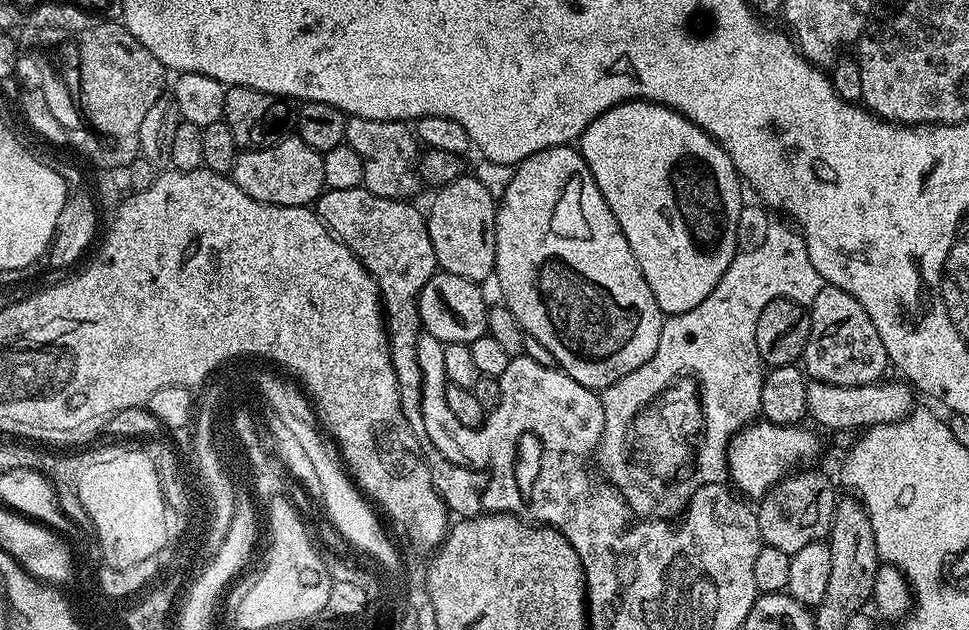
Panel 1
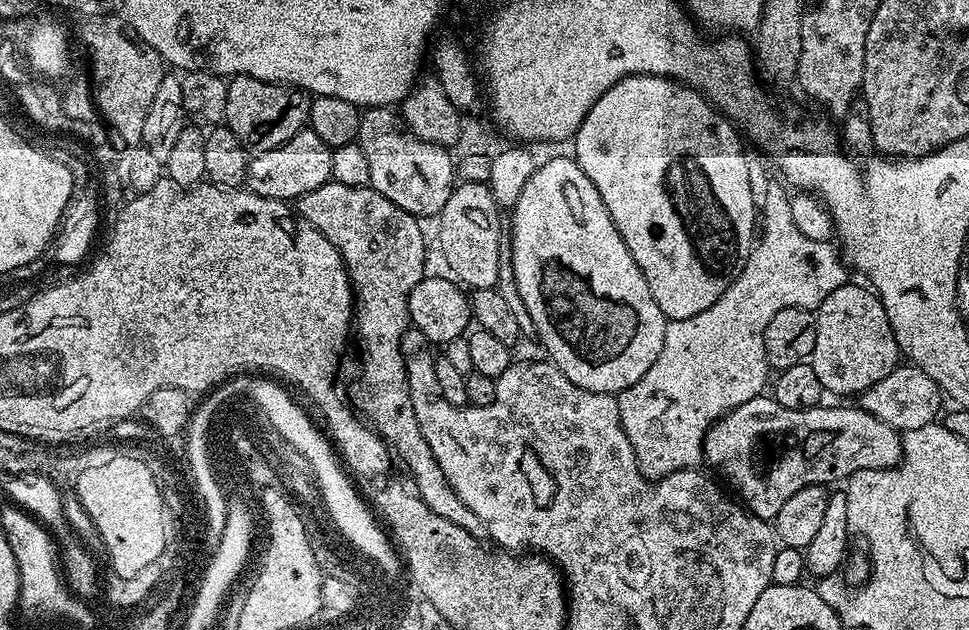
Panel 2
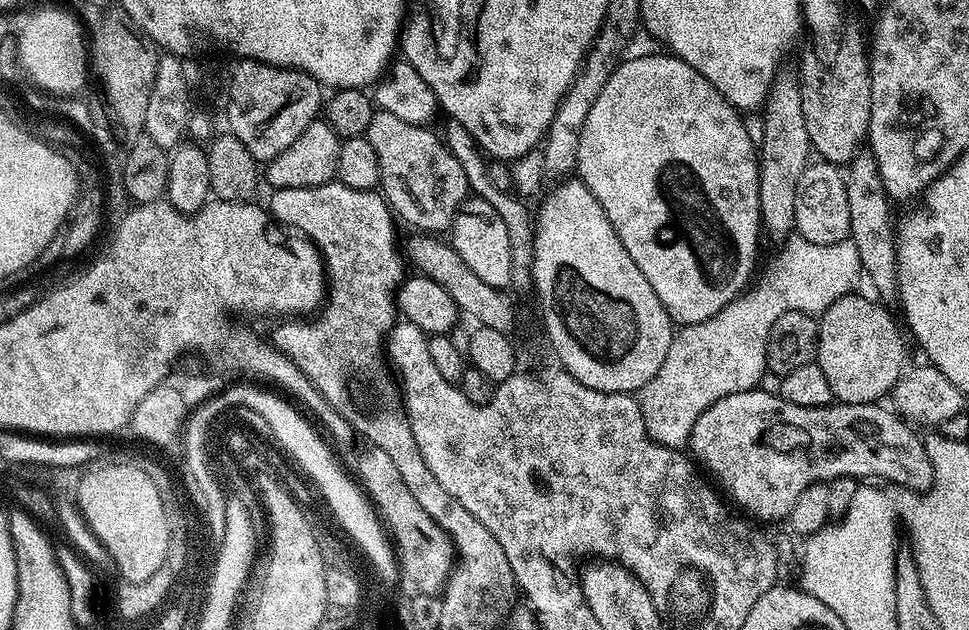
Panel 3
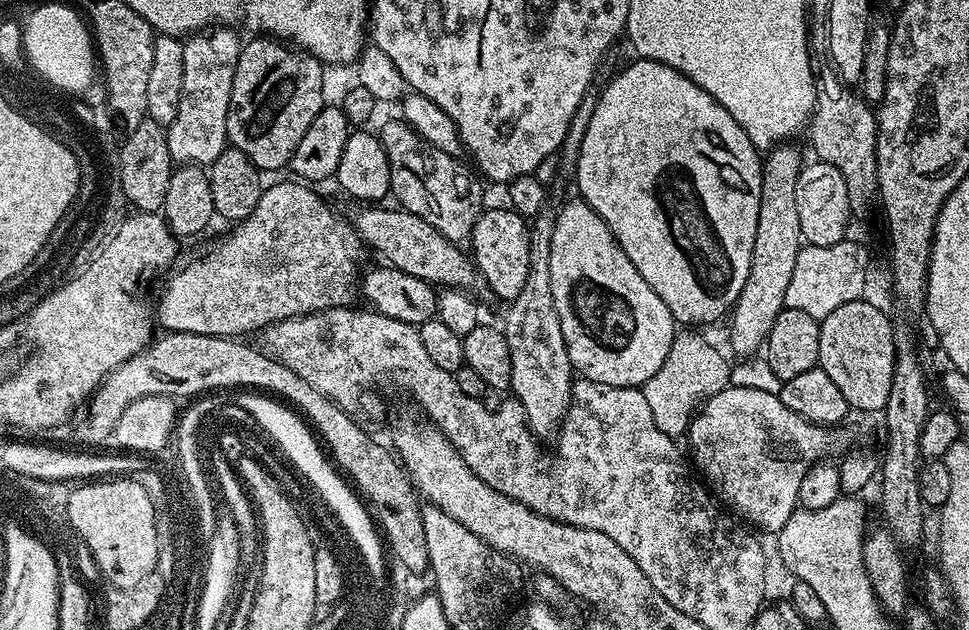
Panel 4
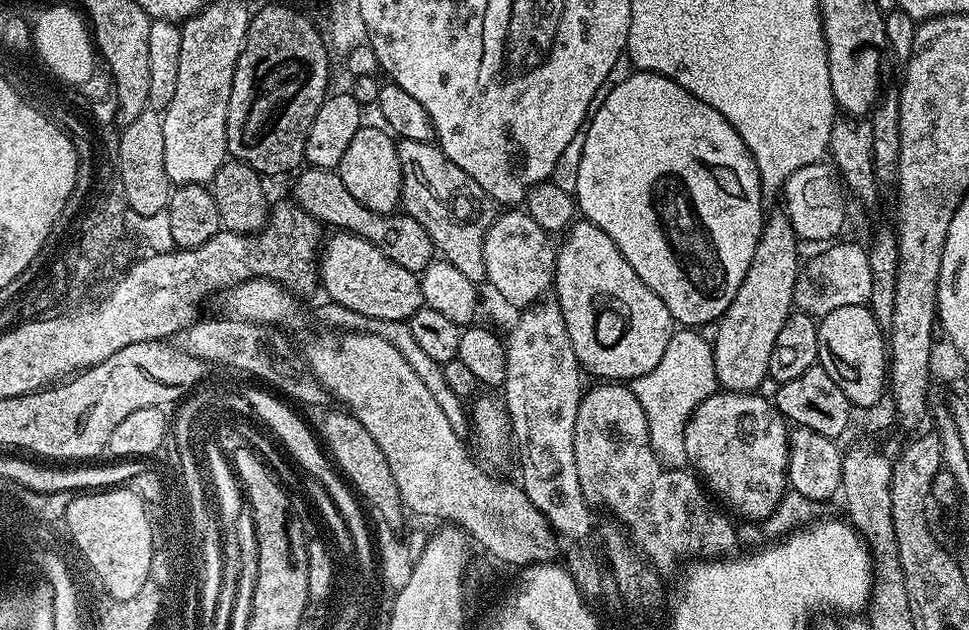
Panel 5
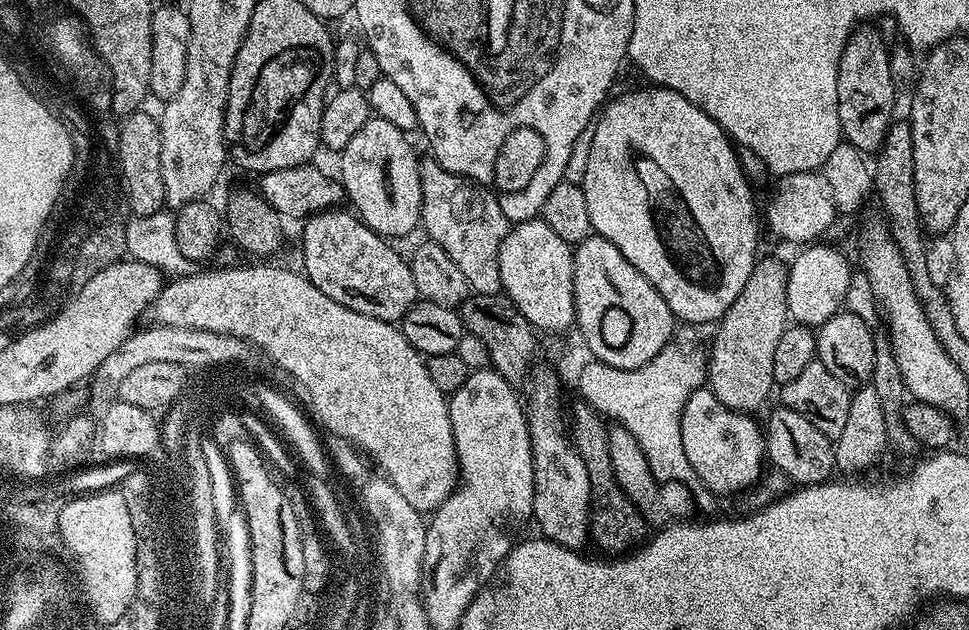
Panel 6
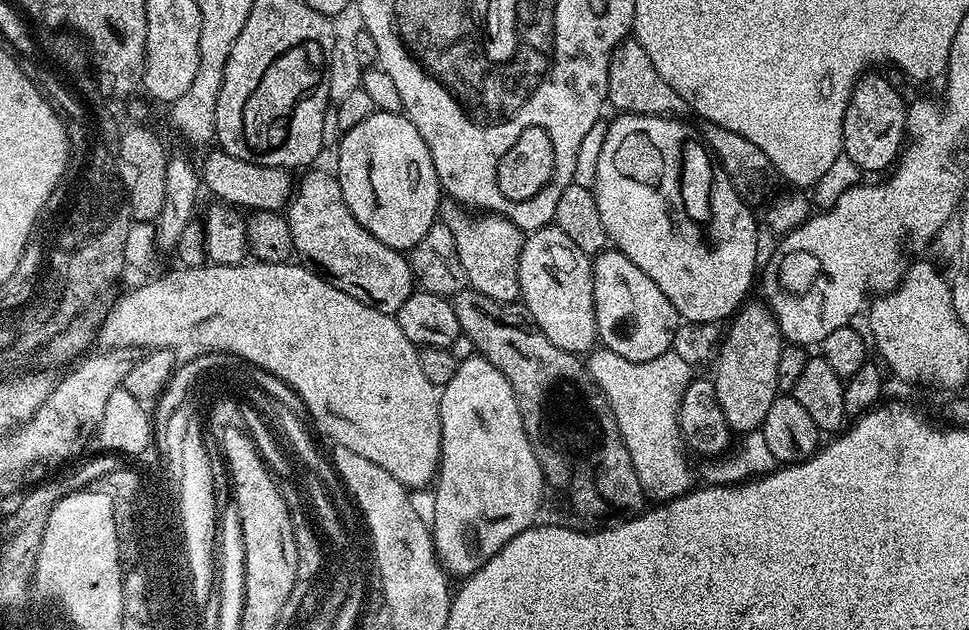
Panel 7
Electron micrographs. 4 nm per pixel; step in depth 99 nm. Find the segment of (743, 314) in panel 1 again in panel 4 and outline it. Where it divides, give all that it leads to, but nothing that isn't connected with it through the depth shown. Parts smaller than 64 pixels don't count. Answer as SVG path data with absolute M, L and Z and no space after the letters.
M852 238L842 239L830 246L805 243L798 254L798 262L794 262L787 307L806 310L810 318L822 321L831 312L838 310L838 306L859 300L865 295L869 266L867 248Z

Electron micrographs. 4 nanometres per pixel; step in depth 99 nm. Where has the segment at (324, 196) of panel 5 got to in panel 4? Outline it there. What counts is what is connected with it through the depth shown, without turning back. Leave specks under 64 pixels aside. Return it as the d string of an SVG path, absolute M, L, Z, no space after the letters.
M384 206L357 207L360 209L356 212L354 223L360 239L384 259L381 261L385 265L402 270L402 274L426 280L433 286L463 289L469 294L485 291L484 277L476 269L471 255L461 245L438 234L438 230L434 230L426 218L418 218L418 214L410 214L399 206L380 207Z

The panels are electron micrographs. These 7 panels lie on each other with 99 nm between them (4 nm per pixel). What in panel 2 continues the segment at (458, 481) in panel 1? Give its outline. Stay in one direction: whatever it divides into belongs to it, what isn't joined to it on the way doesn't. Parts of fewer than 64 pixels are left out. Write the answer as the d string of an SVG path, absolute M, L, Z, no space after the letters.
M331 179L328 183L318 186L318 190L310 190L310 194L300 197L295 201L295 211L301 220L310 222L324 237L332 243L344 259L348 267L348 277L352 283L354 297L354 336L360 339L360 348L364 351L364 380L368 383L368 400L362 396L356 401L357 407L366 407L368 404L368 416L371 427L379 432L385 444L394 453L395 459L400 460L408 467L412 475L410 481L415 495L419 496L426 506L438 518L446 518L457 526L462 526L472 536L483 537L485 535L484 523L478 514L454 490L442 474L442 466L434 458L434 450L430 450L430 442L422 434L422 426L418 426L418 418L414 414L414 406L410 398L410 382L408 371L404 361L402 350L402 338L408 332L410 321L408 319L408 303L410 302L410 290L418 286L418 282L424 279L424 232L420 229L421 221L412 216L402 206L394 206L394 202L387 200L382 194L378 194L372 187L355 188L354 186L342 186L342 182Z

